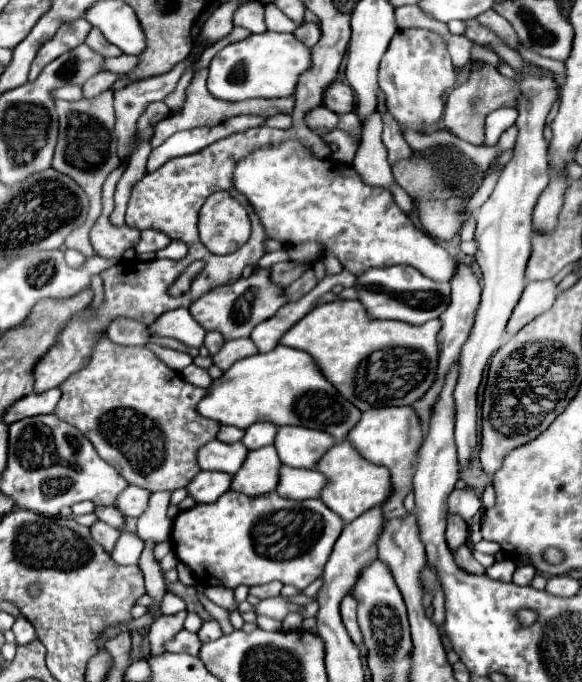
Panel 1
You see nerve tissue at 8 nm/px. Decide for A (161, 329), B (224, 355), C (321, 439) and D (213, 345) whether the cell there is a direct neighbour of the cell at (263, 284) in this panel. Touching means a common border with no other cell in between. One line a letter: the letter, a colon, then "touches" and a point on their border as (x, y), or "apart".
A: touches (195, 320)
B: touches (237, 338)
C: apart
D: touches (219, 333)

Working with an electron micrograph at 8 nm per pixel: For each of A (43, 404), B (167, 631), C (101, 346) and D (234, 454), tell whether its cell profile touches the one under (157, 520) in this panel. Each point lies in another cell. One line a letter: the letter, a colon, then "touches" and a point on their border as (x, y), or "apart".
A: apart
B: apart
C: touches (161, 490)
D: apart

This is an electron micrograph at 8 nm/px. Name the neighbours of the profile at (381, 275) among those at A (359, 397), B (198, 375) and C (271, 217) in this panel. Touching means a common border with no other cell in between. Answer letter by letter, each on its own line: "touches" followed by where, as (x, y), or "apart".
A: touches (391, 319)
B: apart
C: touches (406, 265)

